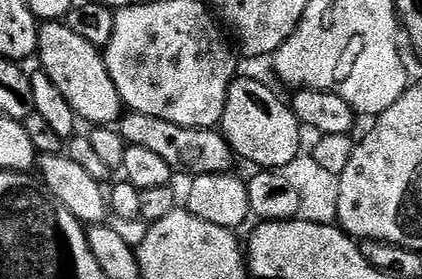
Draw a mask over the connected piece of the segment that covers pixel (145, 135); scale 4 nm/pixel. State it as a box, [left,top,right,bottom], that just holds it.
[116,111,236,177]

